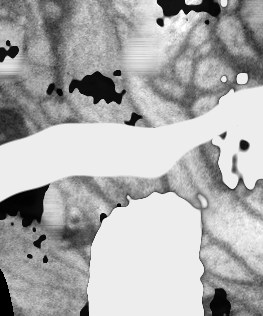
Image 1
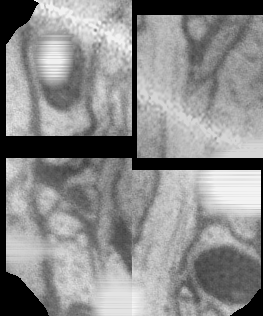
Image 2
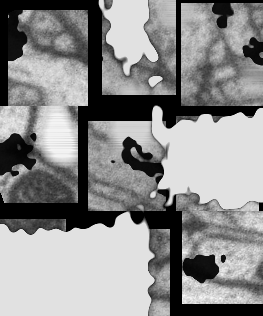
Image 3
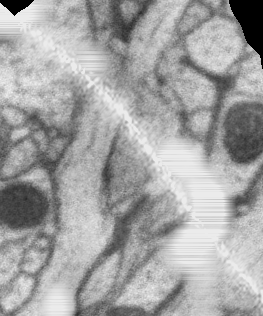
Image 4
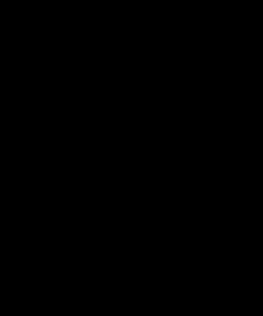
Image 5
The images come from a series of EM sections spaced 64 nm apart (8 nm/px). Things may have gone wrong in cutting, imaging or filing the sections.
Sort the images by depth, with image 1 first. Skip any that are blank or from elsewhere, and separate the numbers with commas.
1, 4, 3, 2

